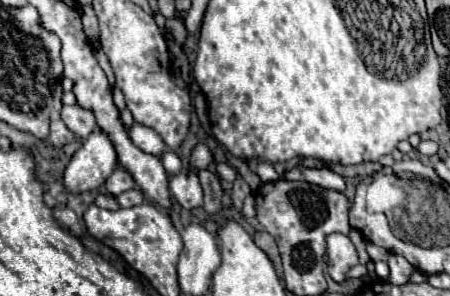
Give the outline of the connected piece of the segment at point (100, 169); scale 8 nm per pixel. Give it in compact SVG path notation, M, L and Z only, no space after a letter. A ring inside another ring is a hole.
M94 130L82 148L72 156L64 170L64 188L70 194L82 194L100 188L118 166L116 150L106 134Z

